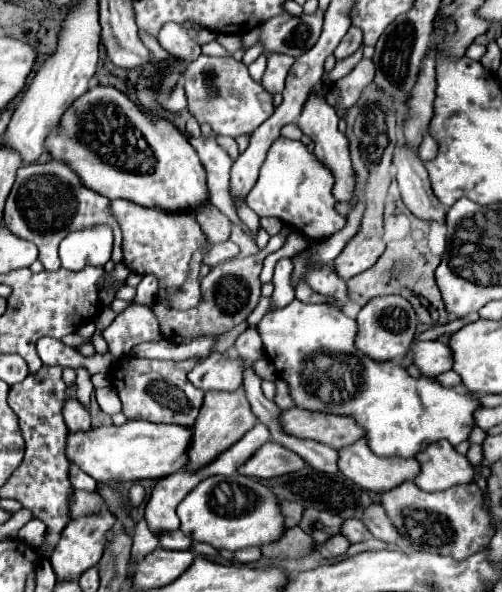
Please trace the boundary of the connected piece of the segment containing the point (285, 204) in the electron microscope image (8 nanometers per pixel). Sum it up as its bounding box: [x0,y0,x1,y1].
[247,137,347,243]

